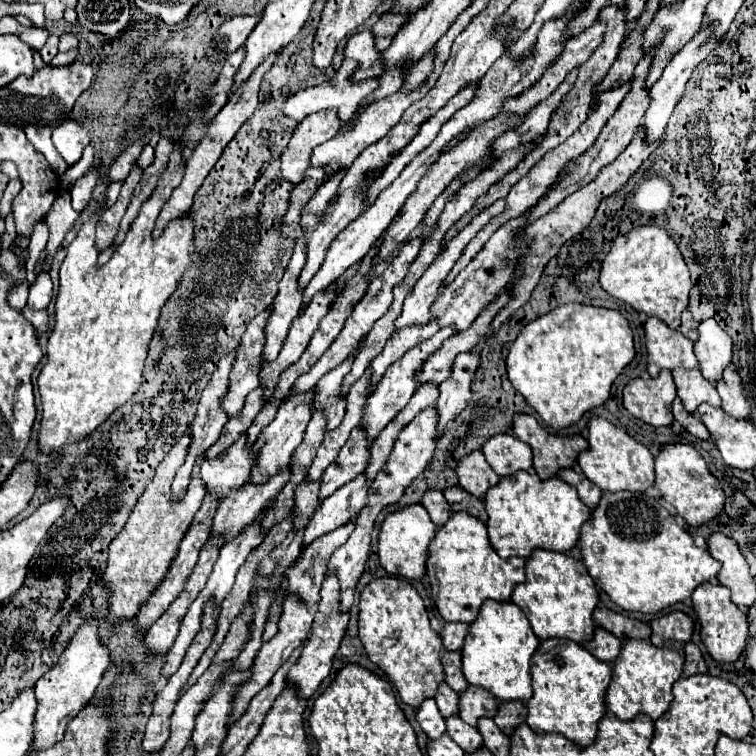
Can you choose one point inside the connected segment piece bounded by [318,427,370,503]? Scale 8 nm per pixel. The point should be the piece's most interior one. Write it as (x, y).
(351, 461)

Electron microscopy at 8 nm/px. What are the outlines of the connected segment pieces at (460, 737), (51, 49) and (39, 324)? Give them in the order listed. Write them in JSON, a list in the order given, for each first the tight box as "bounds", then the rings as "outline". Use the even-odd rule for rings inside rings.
[{"bounds":[444,715,482,751],"outline":[[[450,715],[444,719],[446,721],[446,733],[464,749],[464,751],[474,751],[482,747],[482,737],[476,727],[470,727],[468,723],[462,723],[458,715]]]},{"bounds":[40,35,58,63],"outline":[[[50,35],[48,41],[46,41],[46,45],[40,49],[40,55],[42,55],[44,63],[50,63],[56,53],[58,53],[58,37],[56,35]]]},{"bounds":[22,307,48,333],"outline":[[[24,307],[24,309],[22,309],[22,315],[34,325],[34,329],[36,329],[38,333],[46,331],[46,325],[48,325],[48,313],[46,313],[46,309],[42,309],[42,311],[34,311],[34,309]]]}]

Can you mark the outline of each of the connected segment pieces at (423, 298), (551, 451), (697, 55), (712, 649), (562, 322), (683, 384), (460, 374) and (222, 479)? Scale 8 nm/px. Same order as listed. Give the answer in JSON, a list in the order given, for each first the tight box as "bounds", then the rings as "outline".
[{"bounds":[394,199,504,333],"outline":[[[498,199],[498,203],[494,203],[494,205],[490,205],[486,211],[482,211],[482,215],[476,215],[474,217],[474,221],[466,227],[466,229],[462,229],[450,243],[448,243],[448,247],[446,247],[446,251],[444,253],[440,253],[436,259],[434,259],[434,263],[426,269],[426,273],[418,279],[418,283],[414,285],[414,289],[410,291],[410,295],[404,299],[404,305],[402,305],[402,313],[400,313],[400,317],[396,319],[396,323],[394,323],[394,333],[398,333],[400,329],[404,329],[404,327],[408,327],[408,325],[426,325],[428,321],[430,321],[430,303],[434,303],[434,299],[436,299],[436,295],[440,293],[438,291],[438,287],[442,285],[442,279],[448,275],[448,271],[454,267],[454,263],[458,261],[458,255],[462,253],[462,247],[466,247],[466,243],[490,221],[490,217],[494,217],[494,215],[498,215],[498,211],[502,211],[502,207],[504,207],[504,203],[502,203],[502,199]]]},{"bounds":[512,413,588,479],"outline":[[[526,413],[514,415],[512,431],[520,441],[526,441],[534,451],[534,471],[540,479],[548,479],[556,475],[562,467],[572,467],[578,453],[588,447],[582,435],[560,437],[548,433],[540,423]]]},{"bounds":[642,29,720,143],"outline":[[[702,29],[698,35],[694,35],[694,39],[692,39],[690,43],[686,43],[686,47],[682,47],[682,51],[678,51],[678,53],[674,55],[674,59],[666,65],[662,77],[654,83],[654,87],[652,87],[652,91],[650,91],[650,103],[648,103],[648,109],[646,109],[646,113],[644,113],[644,123],[642,123],[642,131],[646,133],[646,135],[644,135],[644,141],[646,141],[646,143],[654,143],[654,141],[658,141],[658,139],[662,137],[664,127],[666,127],[666,123],[668,123],[668,117],[670,117],[674,105],[678,103],[678,99],[680,99],[680,95],[682,95],[682,91],[684,91],[684,85],[686,85],[686,81],[690,79],[694,67],[696,67],[702,59],[706,59],[706,55],[720,43],[720,39],[718,39],[718,41],[714,41],[714,43],[704,45],[706,39],[708,39],[708,35],[710,35],[710,29]]]},{"bounds":[692,583,748,663],"outline":[[[700,583],[692,593],[692,607],[698,615],[700,639],[706,645],[708,653],[720,663],[736,661],[746,645],[748,621],[746,615],[730,601],[730,591],[718,583]]]},{"bounds":[506,303,632,431],"outline":[[[566,303],[548,311],[546,315],[528,321],[522,327],[506,357],[506,369],[514,389],[536,409],[536,413],[548,427],[558,431],[576,423],[586,411],[602,405],[610,395],[610,385],[632,359],[632,331],[622,313],[594,305]]]},{"bounds":[672,367,720,413],"outline":[[[678,367],[672,373],[674,373],[678,397],[682,399],[686,411],[694,413],[700,403],[710,403],[714,407],[720,407],[720,397],[718,397],[716,387],[702,377],[698,367],[696,369]]]},{"bounds":[436,353,478,433],"outline":[[[460,353],[454,359],[448,379],[440,385],[440,397],[436,403],[436,411],[438,411],[436,431],[438,433],[442,433],[446,425],[456,415],[460,415],[460,411],[466,409],[468,399],[470,399],[470,383],[472,383],[476,367],[478,367],[478,355]]]},{"bounds":[200,435,250,501],"outline":[[[246,435],[220,457],[202,461],[200,477],[206,483],[208,495],[218,501],[222,501],[232,489],[240,489],[250,477],[250,449],[246,447]]]}]

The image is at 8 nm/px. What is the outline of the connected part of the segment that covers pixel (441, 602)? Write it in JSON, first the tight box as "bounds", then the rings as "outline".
{"bounds":[426,513,524,623],"outline":[[[452,513],[450,519],[438,527],[428,545],[426,575],[436,579],[436,609],[444,621],[472,623],[484,599],[508,601],[514,585],[524,581],[524,557],[502,559],[490,547],[486,525],[470,513]]]}

